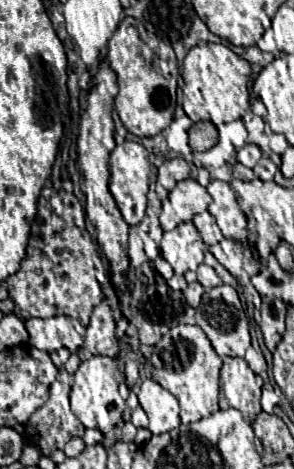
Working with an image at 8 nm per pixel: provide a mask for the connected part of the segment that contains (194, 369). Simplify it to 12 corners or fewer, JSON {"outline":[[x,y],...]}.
{"outline":[[200,326],[154,346],[152,378],[182,424],[218,410],[222,358]]}

